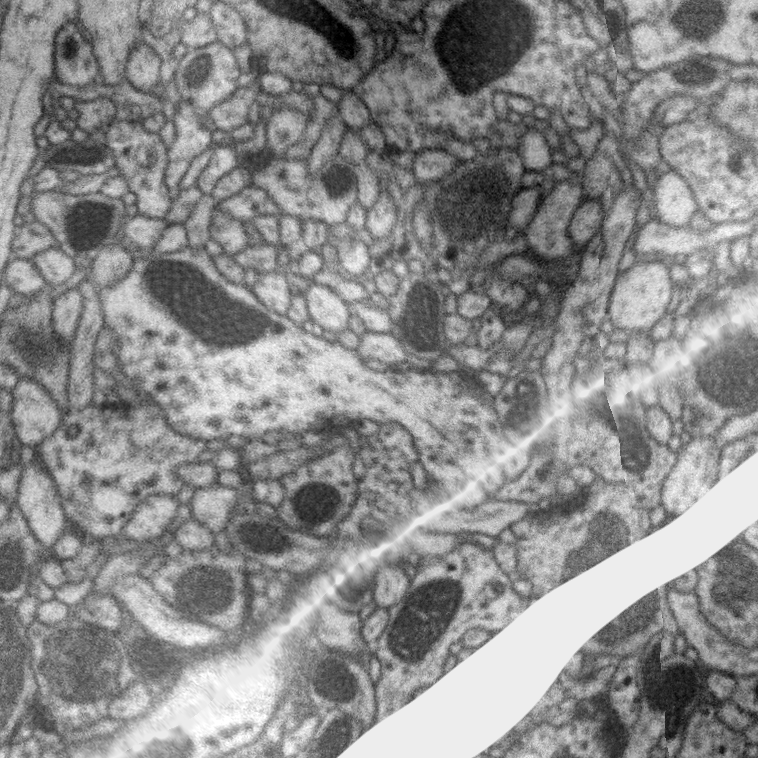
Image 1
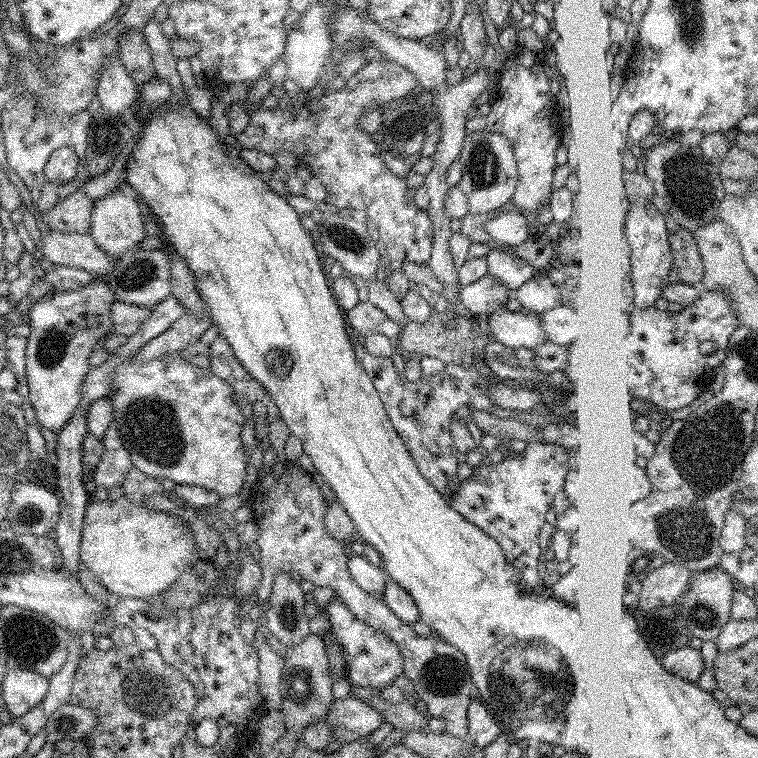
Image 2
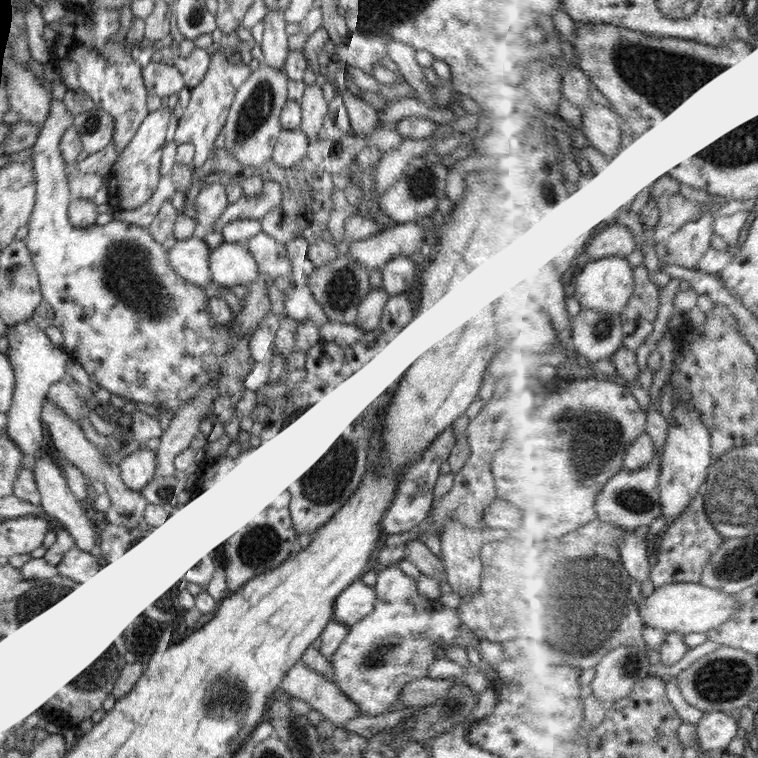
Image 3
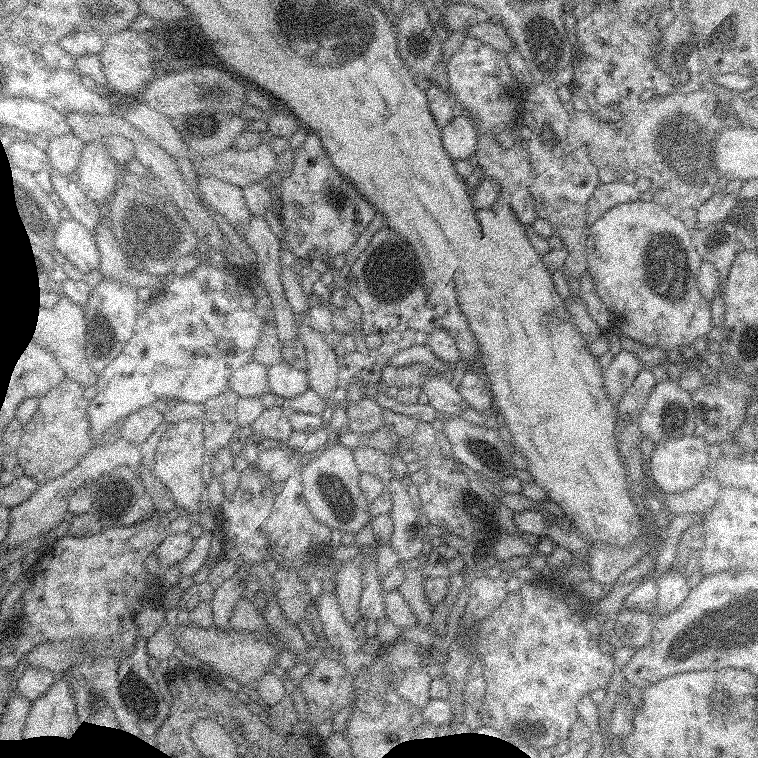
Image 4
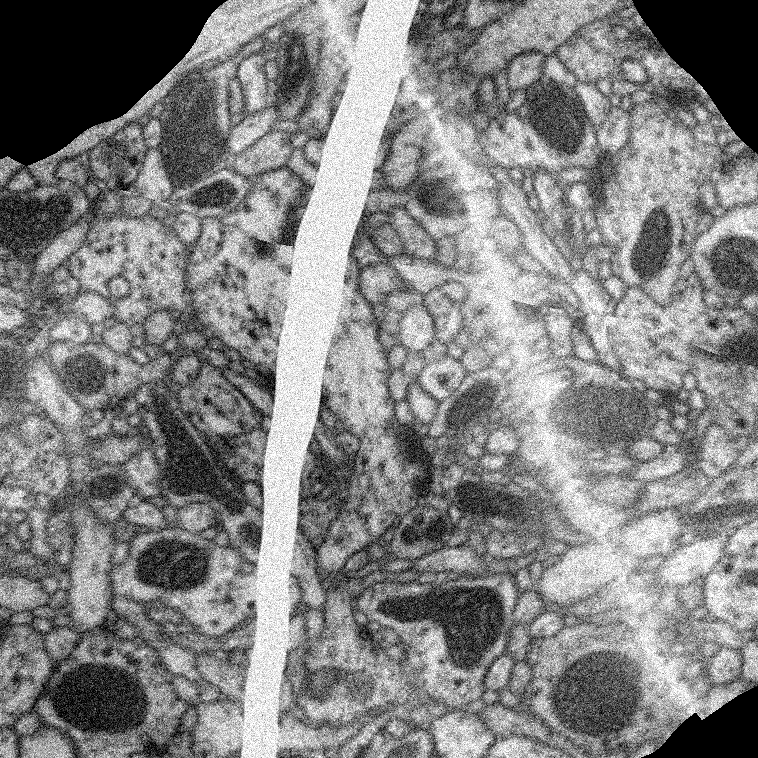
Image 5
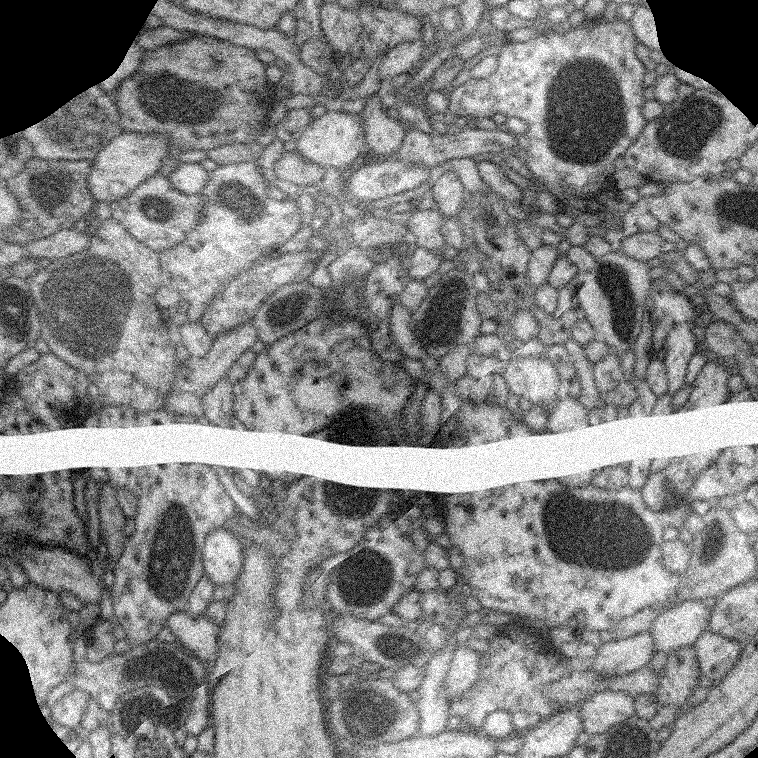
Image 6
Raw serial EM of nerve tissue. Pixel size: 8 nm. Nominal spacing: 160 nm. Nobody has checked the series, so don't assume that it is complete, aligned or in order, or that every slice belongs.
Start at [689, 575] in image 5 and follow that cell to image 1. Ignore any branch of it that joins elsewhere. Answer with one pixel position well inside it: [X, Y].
[675, 206]

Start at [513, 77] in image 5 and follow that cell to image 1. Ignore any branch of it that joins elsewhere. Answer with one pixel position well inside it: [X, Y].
[143, 68]

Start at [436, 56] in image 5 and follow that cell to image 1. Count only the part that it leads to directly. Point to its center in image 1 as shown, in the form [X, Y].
[94, 113]

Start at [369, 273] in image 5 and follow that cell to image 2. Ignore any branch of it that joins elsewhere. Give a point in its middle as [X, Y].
[565, 326]

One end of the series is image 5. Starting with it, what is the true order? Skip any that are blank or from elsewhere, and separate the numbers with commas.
5, 1, 6, 3, 4, 2

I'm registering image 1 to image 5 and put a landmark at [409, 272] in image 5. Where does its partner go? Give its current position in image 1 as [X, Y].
[286, 274]

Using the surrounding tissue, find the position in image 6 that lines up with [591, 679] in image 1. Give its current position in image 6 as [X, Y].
[73, 386]

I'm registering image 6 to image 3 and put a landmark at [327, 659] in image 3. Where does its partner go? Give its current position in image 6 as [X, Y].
[188, 598]

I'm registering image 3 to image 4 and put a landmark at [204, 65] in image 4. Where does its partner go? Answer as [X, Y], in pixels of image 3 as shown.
[158, 620]

